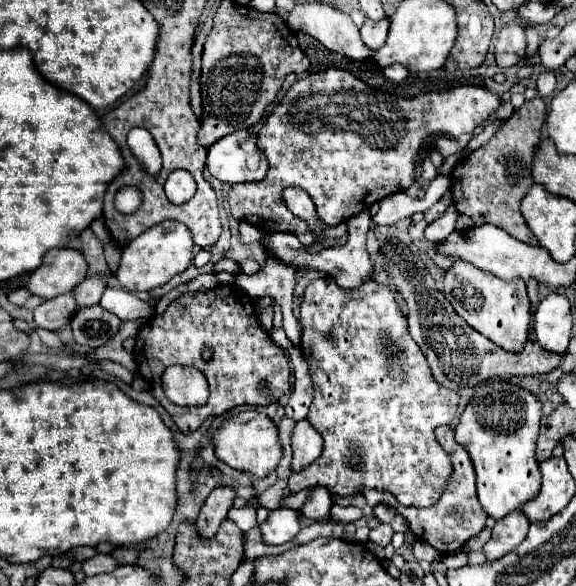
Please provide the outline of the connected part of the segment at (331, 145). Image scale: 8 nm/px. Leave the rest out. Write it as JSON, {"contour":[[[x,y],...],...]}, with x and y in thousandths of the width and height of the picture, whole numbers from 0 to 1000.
{"contour":[[[576,114],[559,125],[542,125],[531,135],[514,138],[500,152],[497,166],[479,179],[479,186],[469,193],[469,200],[448,224],[444,230],[448,254],[455,254],[455,261],[462,265],[469,288],[455,309],[413,312],[399,319],[396,350],[403,370],[413,377],[431,377],[444,384],[451,394],[514,398],[521,415],[528,422],[538,422],[545,415],[545,404],[535,384],[500,357],[493,343],[497,319],[528,323],[542,336],[556,374],[566,384],[587,384],[628,360],[639,360],[646,346],[656,346],[660,340],[681,329],[708,323],[719,312],[719,285],[726,275],[726,261],[733,247],[743,241],[743,234],[757,227],[778,230],[799,241],[806,254],[819,234],[819,224],[837,206],[844,206],[865,183],[868,169],[858,159],[826,145],[802,145],[785,155],[743,159],[719,169],[691,169],[684,162],[649,155],[646,148],[639,148],[635,142],[628,142],[597,118]]]}

